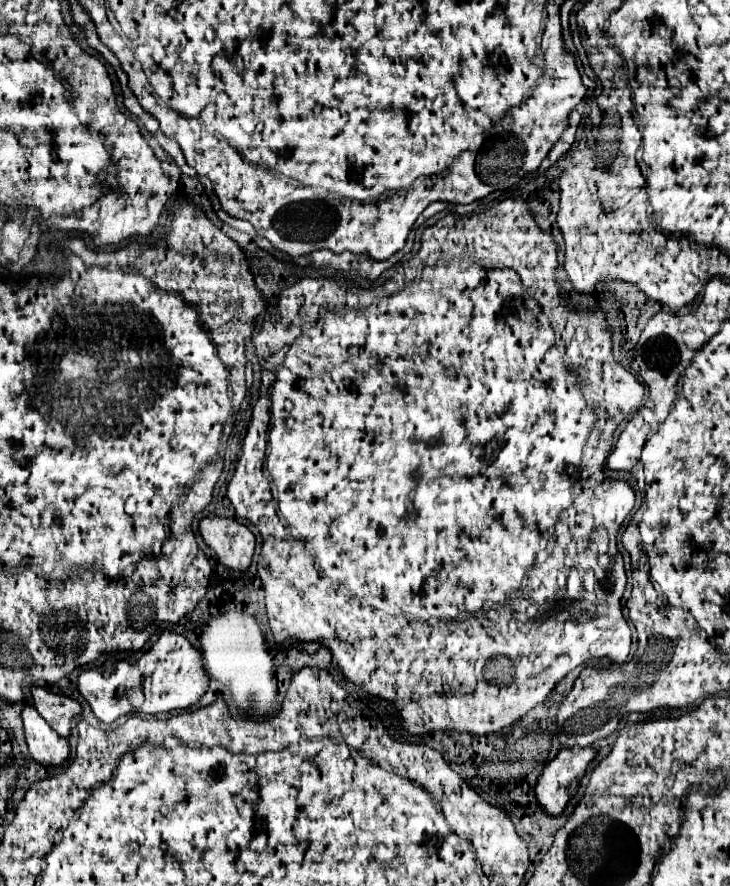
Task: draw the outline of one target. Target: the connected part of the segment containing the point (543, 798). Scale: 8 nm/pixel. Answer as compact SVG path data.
M562 748L558 756L544 768L538 784L536 798L548 814L562 814L570 798L580 786L588 764L596 758L596 748Z

